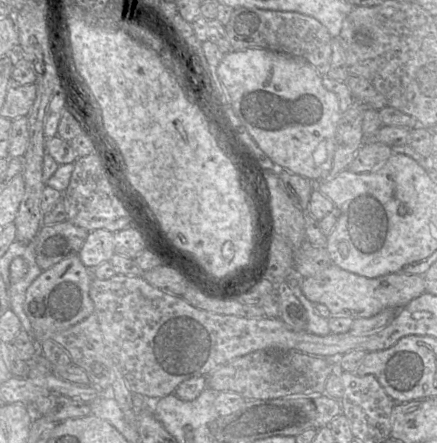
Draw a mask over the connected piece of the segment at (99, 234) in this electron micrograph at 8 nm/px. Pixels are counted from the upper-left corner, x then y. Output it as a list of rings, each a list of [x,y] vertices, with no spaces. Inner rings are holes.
[[[106,229],[88,232],[88,236],[78,252],[79,259],[87,268],[94,268],[100,263],[110,260],[114,254],[113,234]]]

